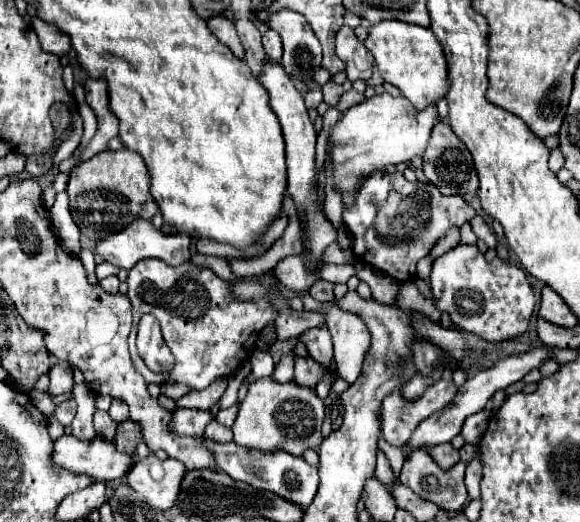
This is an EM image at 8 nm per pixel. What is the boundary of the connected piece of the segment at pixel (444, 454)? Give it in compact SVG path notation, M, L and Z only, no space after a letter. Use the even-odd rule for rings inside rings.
M443 443L439 447L429 447L427 449L431 457L441 465L441 467L451 467L459 461L459 451L451 443Z

